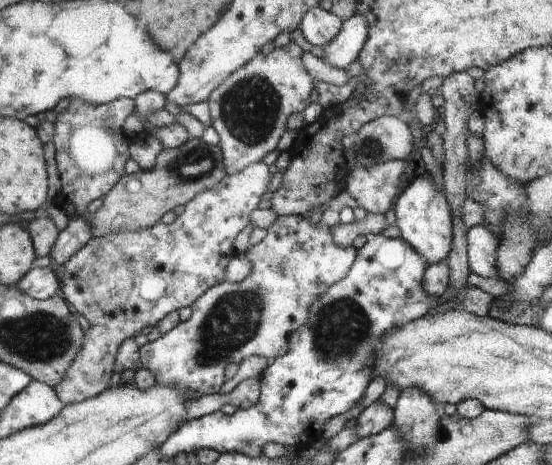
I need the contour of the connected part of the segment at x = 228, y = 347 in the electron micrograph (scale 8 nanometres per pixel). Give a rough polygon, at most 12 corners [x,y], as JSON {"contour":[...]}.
{"contour":[[278,216],[189,320],[139,347],[159,384],[218,394],[271,364],[346,277],[353,246]]}

